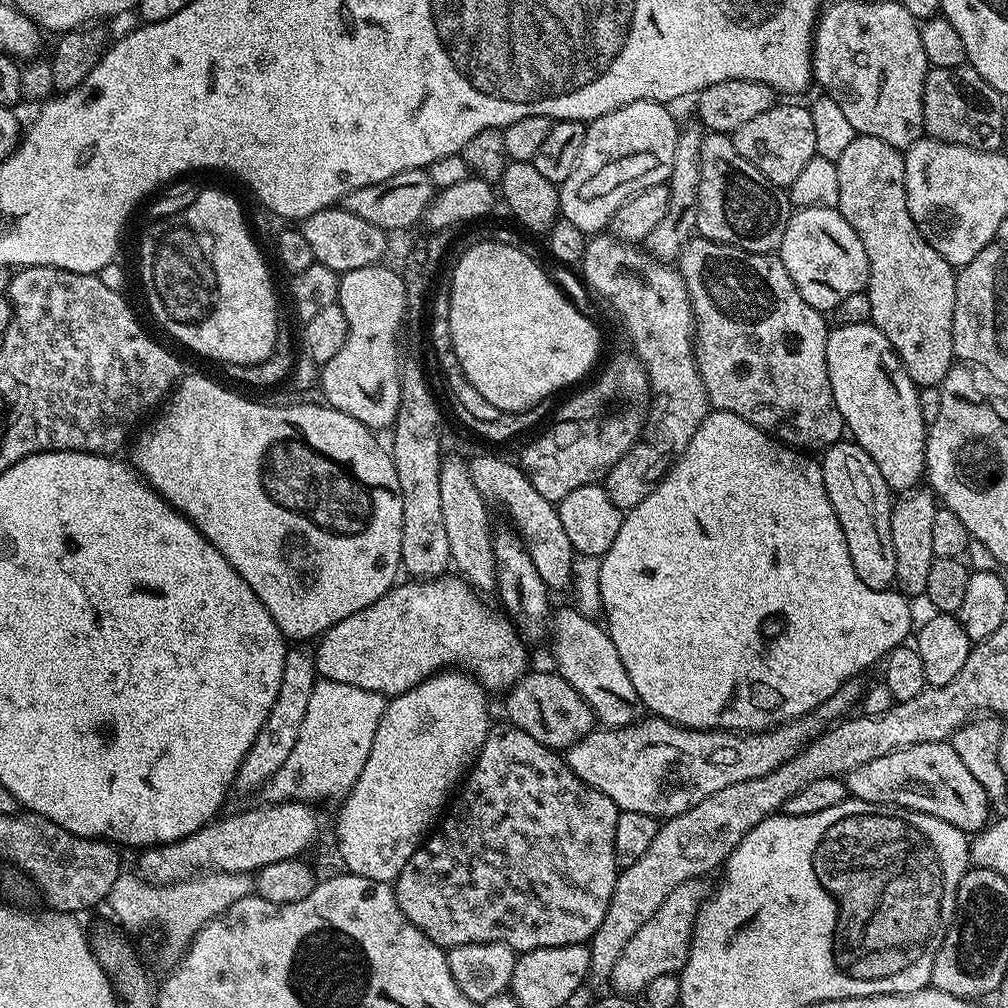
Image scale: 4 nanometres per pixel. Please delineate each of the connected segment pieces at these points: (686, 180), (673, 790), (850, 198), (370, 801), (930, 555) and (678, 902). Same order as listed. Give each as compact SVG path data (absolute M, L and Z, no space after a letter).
M681 127L679 129L674 150L674 162L666 181L670 190L670 206L666 206L666 215L662 217L662 222L658 222L658 226L654 226L654 230L650 230L650 234L642 241L648 255L656 260L661 260L663 264L679 261L682 246L686 246L686 242L692 239L696 232L700 147L705 137L705 133L699 127L696 128Z
M859 679L848 680L814 711L798 717L797 720L787 720L785 724L777 724L776 727L766 732L747 734L719 730L701 732L699 728L683 728L681 724L671 724L668 720L659 718L644 718L628 728L593 730L587 736L583 736L577 744L567 749L566 763L568 769L581 782L606 794L606 798L610 798L610 802L614 802L621 812L637 812L657 818L677 816L690 810L690 806L698 806L702 798L710 798L710 794L718 794L718 790L726 790L726 786L762 778L778 766L782 766L790 758L797 756L816 737L827 732L841 718L847 717L853 711L851 708L855 704L857 707L861 703L866 688L860 683Z
M856 134L850 146L836 160L838 170L838 202L836 208L854 226L854 234L862 238L868 259L868 287L872 311L871 323L876 325L904 363L904 369L920 388L935 388L944 383L944 375L952 369L952 323L956 272L952 265L926 242L908 209L904 189L904 152L882 142L882 138Z
M445 670L387 701L378 734L374 734L370 758L366 758L366 766L362 768L358 782L354 782L339 805L336 848L351 875L374 878L374 882L394 882L400 877L406 862L445 815L450 804L448 791L452 787L455 789L467 777L486 742L490 731L488 699L489 693L473 676L463 670Z
M920 491L903 493L893 503L890 514L890 542L894 542L894 570L896 571L895 587L909 598L925 595L930 566L936 559L932 536L938 500L931 491Z
M704 878L682 882L665 898L662 906L654 910L654 918L644 923L638 929L638 934L634 934L634 938L626 942L610 977L613 993L632 998L643 993L644 988L650 986L650 982L654 978L659 978L661 974L683 972L684 964L688 961L688 951L692 945L692 931L696 925L696 916L700 913L701 904L710 895L708 882Z

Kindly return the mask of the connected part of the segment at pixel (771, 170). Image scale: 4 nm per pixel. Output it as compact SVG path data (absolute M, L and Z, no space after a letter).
M777 102L770 110L765 110L763 114L750 118L750 122L738 126L738 130L731 133L731 137L738 154L742 154L742 158L746 158L746 162L750 162L750 166L758 166L758 170L762 170L762 174L766 174L768 181L776 185L777 188L787 189L794 182L794 178L798 178L800 171L806 167L806 162L810 162L810 158L817 155L814 121L809 109L805 106L803 108L800 104Z

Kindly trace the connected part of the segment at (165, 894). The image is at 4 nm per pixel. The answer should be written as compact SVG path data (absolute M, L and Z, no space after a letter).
M209 871L195 878L184 878L179 882L149 882L139 875L121 874L114 882L110 895L112 912L128 928L161 928L168 948L180 954L192 943L204 925L225 912L231 904L254 892L251 875L238 872Z

